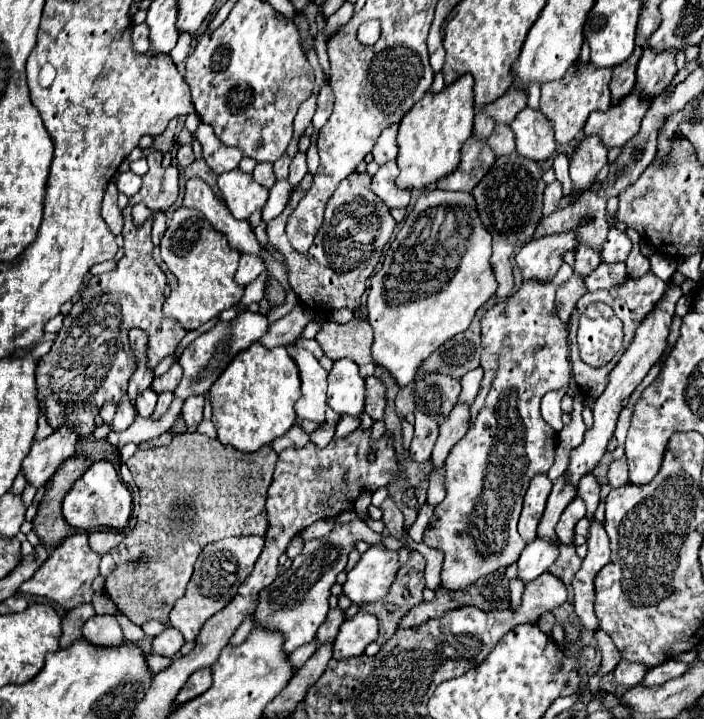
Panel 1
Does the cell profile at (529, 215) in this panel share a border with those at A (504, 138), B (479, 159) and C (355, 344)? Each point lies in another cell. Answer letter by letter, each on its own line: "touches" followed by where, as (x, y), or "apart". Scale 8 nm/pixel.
A: touches (507, 153)
B: touches (484, 176)
C: apart

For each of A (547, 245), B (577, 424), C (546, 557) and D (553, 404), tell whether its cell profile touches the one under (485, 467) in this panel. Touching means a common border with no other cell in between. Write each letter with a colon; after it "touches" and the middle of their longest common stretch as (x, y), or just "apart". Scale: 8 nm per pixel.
A: touches (546, 280)
B: touches (554, 454)
C: touches (520, 553)
D: touches (540, 404)

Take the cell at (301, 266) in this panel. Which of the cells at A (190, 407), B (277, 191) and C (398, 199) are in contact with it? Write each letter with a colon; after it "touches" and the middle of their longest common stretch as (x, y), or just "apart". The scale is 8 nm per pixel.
A: apart
B: touches (284, 208)
C: touches (377, 195)

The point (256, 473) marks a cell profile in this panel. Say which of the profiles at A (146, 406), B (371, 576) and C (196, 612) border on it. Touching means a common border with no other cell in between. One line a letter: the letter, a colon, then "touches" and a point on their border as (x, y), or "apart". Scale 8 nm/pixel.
A: apart
B: apart
C: touches (196, 560)

